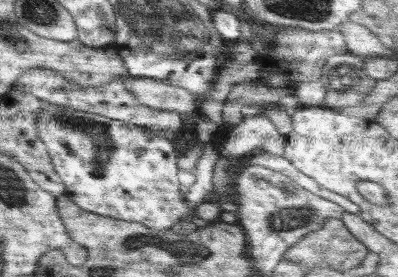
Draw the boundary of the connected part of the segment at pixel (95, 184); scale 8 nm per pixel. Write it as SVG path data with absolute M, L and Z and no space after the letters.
M47 102L36 126L55 172L65 183L66 196L83 210L138 223L153 231L172 229L193 211L179 191L178 153L173 140L151 135L147 127Z

